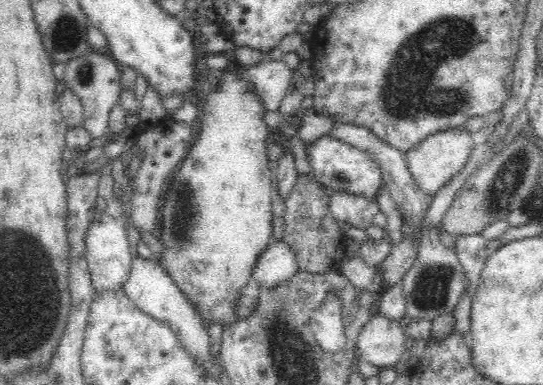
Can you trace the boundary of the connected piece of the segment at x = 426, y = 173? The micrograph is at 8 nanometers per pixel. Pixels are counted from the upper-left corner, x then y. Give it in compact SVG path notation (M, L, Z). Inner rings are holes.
M463 127L449 128L431 133L423 141L419 141L411 149L407 149L403 153L403 158L405 158L407 169L411 172L411 177L415 180L417 187L433 196L455 173L459 173L459 169L465 165L469 159L469 153L475 145L469 130Z

